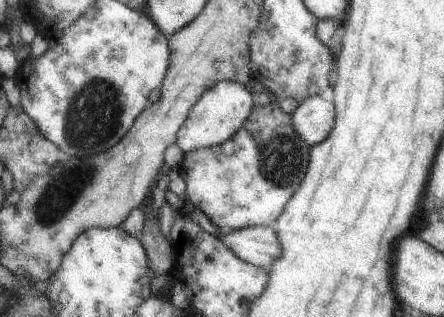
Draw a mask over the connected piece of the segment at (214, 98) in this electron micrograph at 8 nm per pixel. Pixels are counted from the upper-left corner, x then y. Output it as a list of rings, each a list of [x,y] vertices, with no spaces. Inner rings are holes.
[[[231,81],[215,83],[203,92],[190,108],[187,118],[176,132],[175,144],[183,153],[187,154],[197,149],[213,147],[227,140],[247,118],[254,105],[253,100],[251,100],[252,97],[254,94],[250,91],[249,85]]]

